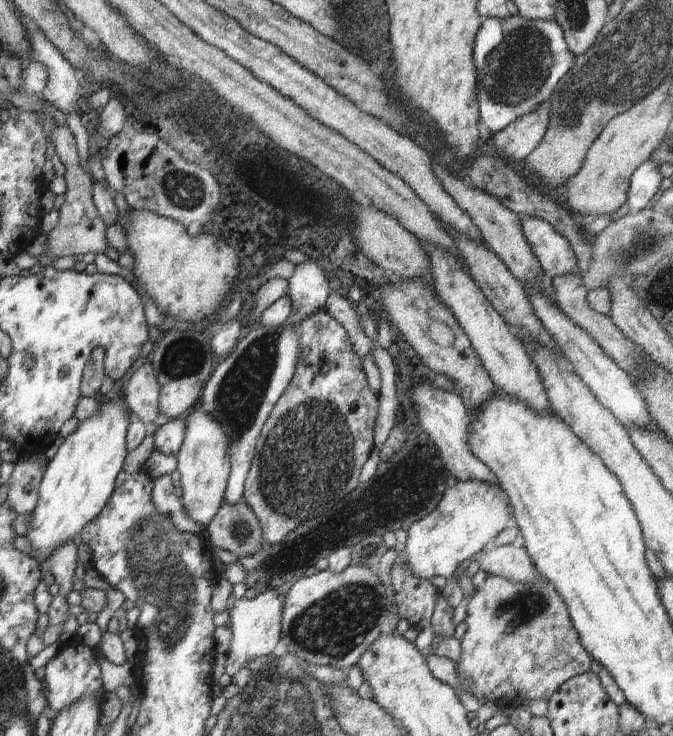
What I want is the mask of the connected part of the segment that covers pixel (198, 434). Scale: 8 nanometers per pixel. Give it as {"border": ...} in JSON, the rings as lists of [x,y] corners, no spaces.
{"border":[[[196,410],[184,420],[184,444],[177,455],[177,470],[182,481],[182,506],[186,514],[200,526],[207,527],[225,501],[230,460],[228,460],[228,436],[224,428],[210,414]]]}

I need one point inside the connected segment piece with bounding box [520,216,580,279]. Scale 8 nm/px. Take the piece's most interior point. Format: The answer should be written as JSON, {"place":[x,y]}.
{"place":[554,254]}

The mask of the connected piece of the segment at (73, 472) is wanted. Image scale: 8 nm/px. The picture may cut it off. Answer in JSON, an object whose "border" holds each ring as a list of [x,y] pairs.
{"border":[[[118,395],[115,399],[98,402],[100,410],[94,416],[82,420],[80,428],[76,428],[76,432],[72,432],[61,443],[56,456],[47,461],[46,472],[43,473],[38,490],[38,505],[33,511],[32,522],[30,522],[30,528],[26,534],[26,538],[30,540],[30,544],[34,548],[34,554],[30,554],[30,556],[40,565],[47,564],[48,558],[52,556],[52,552],[58,546],[62,546],[66,542],[68,544],[74,542],[75,536],[84,530],[84,526],[88,522],[96,520],[96,516],[102,512],[102,508],[106,506],[114,493],[118,474],[123,470],[124,460],[129,452],[126,440],[127,429],[131,424],[129,421],[131,412],[124,404],[124,400],[121,401],[117,398]]]}

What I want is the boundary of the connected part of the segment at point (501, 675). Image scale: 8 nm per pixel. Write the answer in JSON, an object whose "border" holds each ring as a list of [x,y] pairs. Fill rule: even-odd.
{"border":[[[488,575],[483,584],[476,588],[472,598],[463,603],[467,610],[464,622],[467,629],[461,638],[462,656],[456,668],[457,674],[470,682],[468,692],[480,705],[489,701],[504,704],[508,700],[524,700],[526,703],[536,698],[549,700],[564,682],[591,670],[593,659],[580,642],[562,596],[554,584],[543,577],[526,584]]]}

